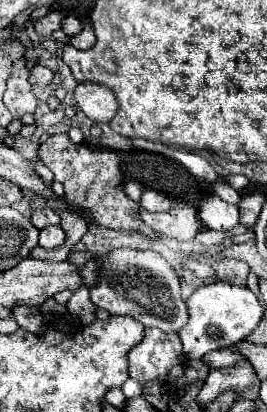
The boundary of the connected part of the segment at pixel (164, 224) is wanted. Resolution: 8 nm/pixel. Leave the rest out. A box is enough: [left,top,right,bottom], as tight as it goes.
[140,207,202,241]

